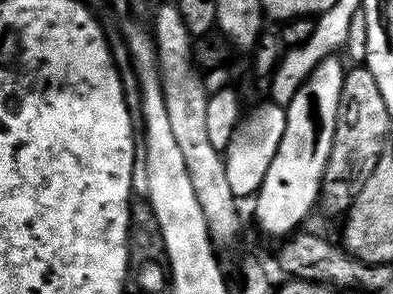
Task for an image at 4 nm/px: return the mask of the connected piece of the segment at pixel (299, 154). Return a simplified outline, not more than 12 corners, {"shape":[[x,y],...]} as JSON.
{"shape":[[327,57],[286,106],[254,198],[287,239],[319,205],[345,68]]}

